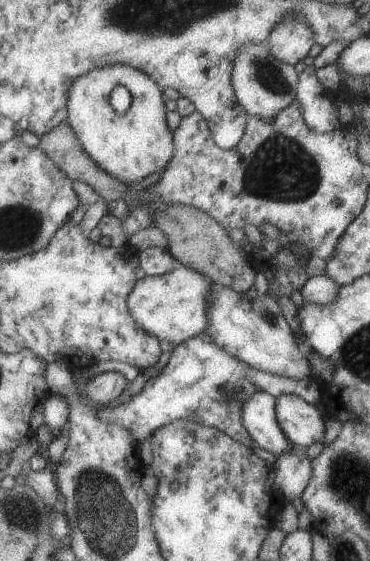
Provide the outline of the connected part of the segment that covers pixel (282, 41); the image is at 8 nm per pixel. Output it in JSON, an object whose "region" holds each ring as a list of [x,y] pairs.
{"region":[[[285,17],[266,39],[269,55],[291,66],[302,61],[313,44],[313,33],[307,29],[305,21],[297,17]]]}

